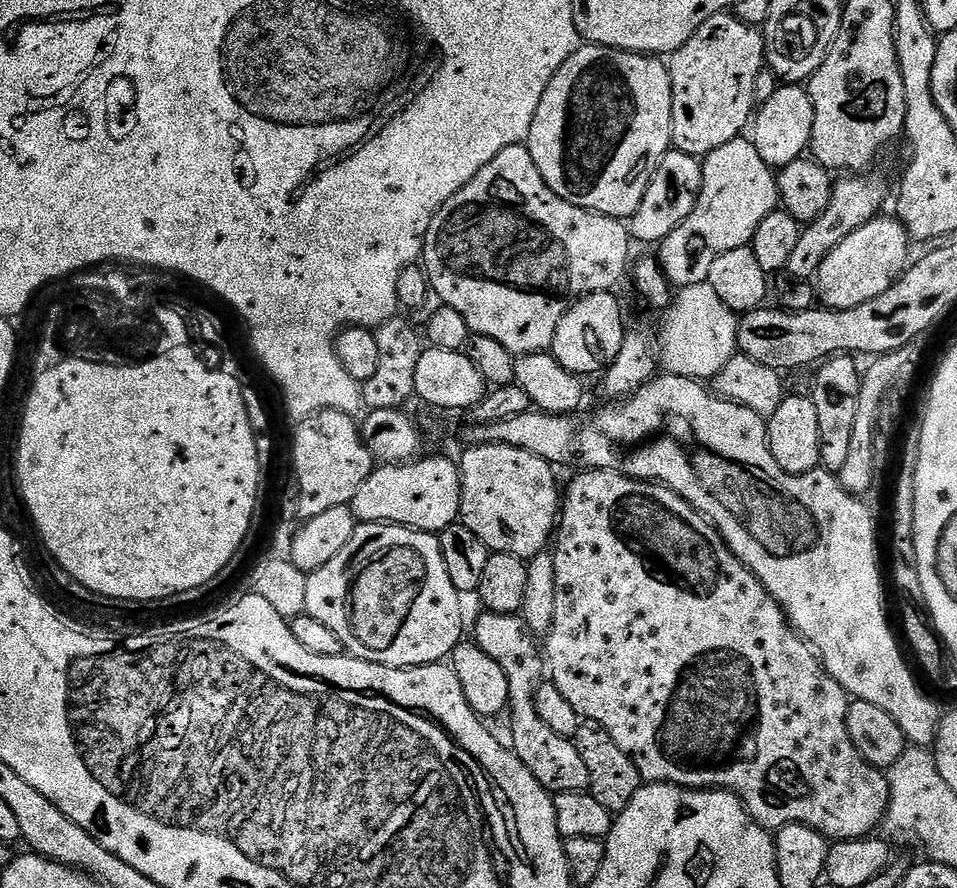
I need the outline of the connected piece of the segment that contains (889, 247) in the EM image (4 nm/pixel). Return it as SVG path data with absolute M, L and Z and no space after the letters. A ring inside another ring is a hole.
M881 214L876 219L858 226L854 234L842 238L822 262L814 277L815 295L825 308L834 310L854 310L878 294L886 294L890 286L900 279L910 267L908 244L910 237L899 219Z

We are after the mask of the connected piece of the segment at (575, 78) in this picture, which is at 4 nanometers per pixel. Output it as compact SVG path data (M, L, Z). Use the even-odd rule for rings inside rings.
M581 43L576 52L570 54L566 62L562 62L558 74L550 78L550 86L546 86L546 94L542 94L542 102L538 102L534 122L528 131L526 147L530 150L530 158L534 158L534 166L538 166L546 186L550 186L550 190L554 190L558 198L591 212L597 212L615 220L627 221L638 210L638 206L642 206L642 198L646 194L652 175L658 170L664 155L672 148L672 83L667 63L652 54L623 52L617 48L603 48L601 44Z

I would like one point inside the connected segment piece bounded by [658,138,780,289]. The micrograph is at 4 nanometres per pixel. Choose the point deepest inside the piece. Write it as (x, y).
(739, 189)

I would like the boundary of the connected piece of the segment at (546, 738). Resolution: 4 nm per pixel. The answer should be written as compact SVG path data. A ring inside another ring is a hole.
M487 610L481 613L476 620L474 642L486 650L486 654L490 654L498 666L502 666L506 682L510 682L508 708L512 712L512 751L550 794L585 791L590 782L590 773L582 763L582 754L578 754L575 743L569 737L554 734L554 730L542 722L536 709L534 697L546 676L546 660L541 645L540 648L536 645L537 637L528 631L519 615L498 614Z

